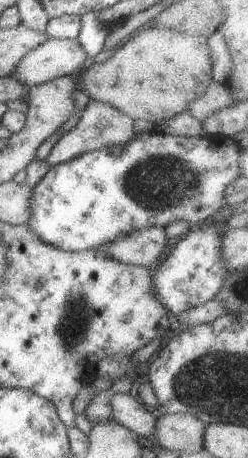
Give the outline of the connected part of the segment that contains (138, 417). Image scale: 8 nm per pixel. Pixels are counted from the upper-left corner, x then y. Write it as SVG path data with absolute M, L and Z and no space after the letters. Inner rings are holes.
M117 393L109 400L108 407L113 411L111 418L115 422L129 428L137 436L153 440L158 414L144 405L143 401L133 398L129 393Z

